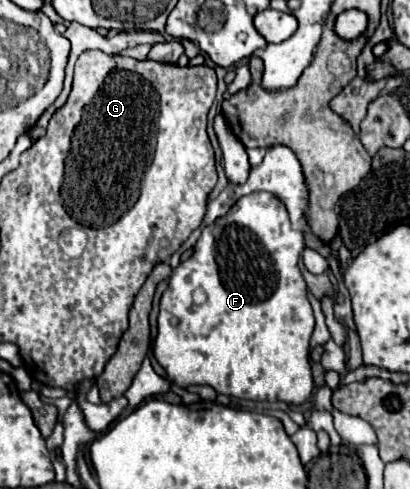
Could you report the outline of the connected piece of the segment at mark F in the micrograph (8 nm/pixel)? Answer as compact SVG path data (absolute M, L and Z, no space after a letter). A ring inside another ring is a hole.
M253 192L239 198L227 216L213 226L205 226L193 254L181 262L169 286L161 296L159 326L155 338L155 358L167 372L167 378L181 386L207 384L219 394L245 400L281 400L301 406L313 392L309 366L309 338L315 318L307 300L307 284L297 268L299 254L305 246L303 232L291 228L287 208L271 192ZM201 288L207 294L203 304L193 302L193 292Z

